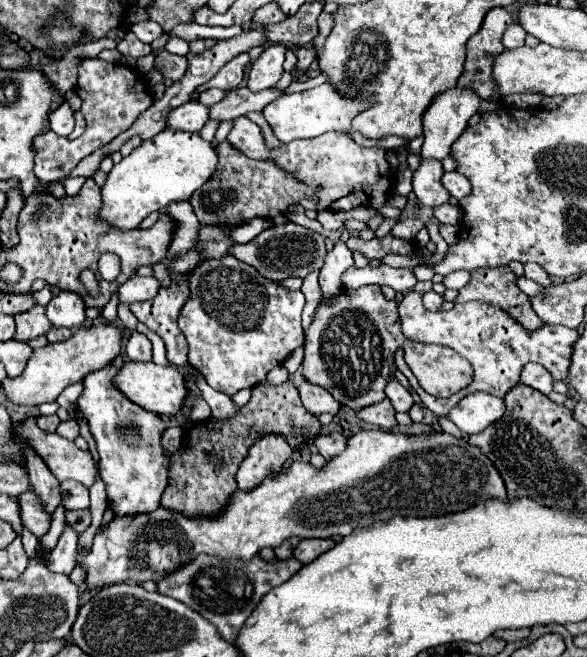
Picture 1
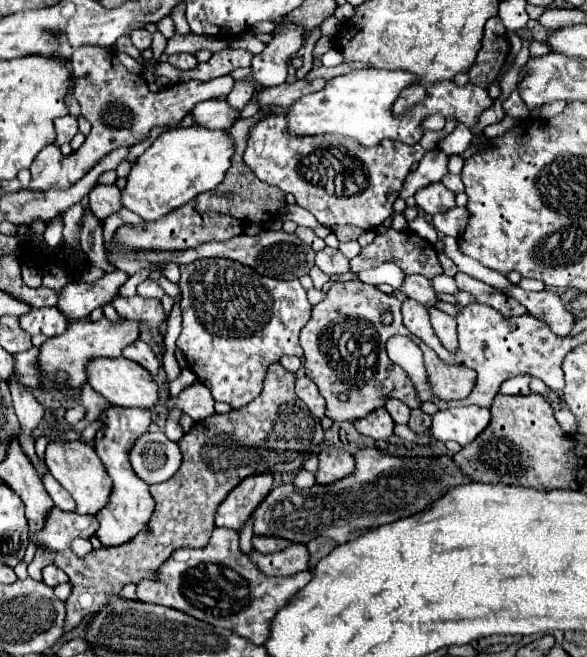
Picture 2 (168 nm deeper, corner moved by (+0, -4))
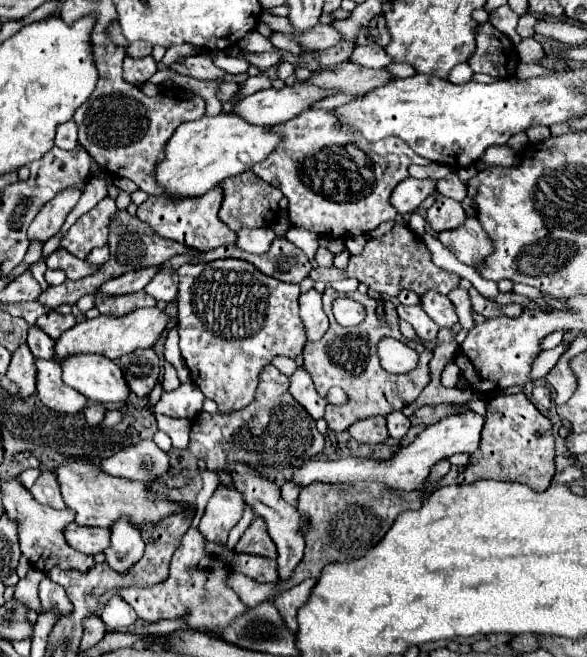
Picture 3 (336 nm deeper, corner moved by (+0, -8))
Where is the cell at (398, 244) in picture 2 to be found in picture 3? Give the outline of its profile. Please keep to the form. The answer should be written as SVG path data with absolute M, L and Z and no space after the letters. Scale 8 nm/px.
M398 222L394 224L394 228L388 234L384 234L380 238L370 238L360 254L350 256L348 268L343 270L334 266L314 268L310 272L310 278L314 282L320 280L324 284L344 278L356 278L358 282L366 284L368 288L372 288L372 290L376 290L376 292L380 292L384 296L390 296L390 298L396 298L402 290L412 290L412 292L416 292L420 296L426 294L428 290L436 290L436 292L448 294L454 288L458 288L458 284L460 284L460 276L438 268L430 260L430 252L422 244L422 238L418 234L414 234L408 226L398 224Z

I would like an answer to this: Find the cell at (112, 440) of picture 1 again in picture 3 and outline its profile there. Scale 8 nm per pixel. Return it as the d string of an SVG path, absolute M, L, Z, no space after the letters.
M120 520L112 528L112 544L106 550L106 564L118 572L124 574L130 566L134 566L144 554L144 540L140 532L134 532L126 520Z

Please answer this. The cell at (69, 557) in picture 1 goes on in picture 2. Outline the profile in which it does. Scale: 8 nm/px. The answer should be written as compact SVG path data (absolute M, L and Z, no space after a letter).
M50 564L50 566L46 566L44 568L44 578L42 578L46 584L52 584L52 586L58 586L60 582L66 582L68 578L66 578L66 574L58 568L58 566L54 566L54 564Z

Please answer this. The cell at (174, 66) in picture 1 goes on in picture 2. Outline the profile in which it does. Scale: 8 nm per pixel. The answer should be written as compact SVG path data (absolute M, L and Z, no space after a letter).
M174 54L174 56L168 56L168 62L178 70L190 70L198 66L198 60L194 54Z

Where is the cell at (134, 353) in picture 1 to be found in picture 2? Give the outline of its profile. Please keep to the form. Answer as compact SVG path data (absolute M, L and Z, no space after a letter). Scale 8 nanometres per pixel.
M136 340L134 344L126 346L122 356L128 358L128 360L138 362L138 364L142 364L142 366L146 366L146 370L148 370L150 374L158 374L158 370L160 370L160 362L158 362L154 350L152 350L146 342L142 342L142 340Z

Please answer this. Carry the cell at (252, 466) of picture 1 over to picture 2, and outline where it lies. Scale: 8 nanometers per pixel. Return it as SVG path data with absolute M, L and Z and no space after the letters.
M254 474L242 480L218 506L216 526L222 528L242 528L244 520L254 512L254 508L264 500L264 496L272 490L274 476L272 474Z

